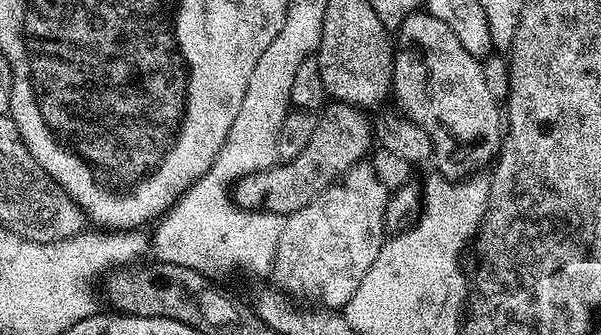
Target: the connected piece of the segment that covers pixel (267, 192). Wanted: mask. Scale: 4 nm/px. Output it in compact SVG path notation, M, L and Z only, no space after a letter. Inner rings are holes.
M329 103L319 113L314 134L310 137L310 146L306 146L298 158L285 160L264 172L244 177L234 188L236 203L249 210L263 206L267 211L281 214L297 212L309 204L315 196L331 188L369 155L374 144L374 124L371 119L368 121L364 112L367 111L352 103Z

